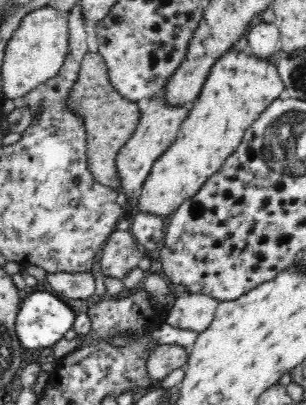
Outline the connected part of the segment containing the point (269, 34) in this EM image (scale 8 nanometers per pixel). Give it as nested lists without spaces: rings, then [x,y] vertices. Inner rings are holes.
[[[261,22],[251,27],[246,41],[253,56],[270,61],[279,49],[280,32],[274,23]]]

